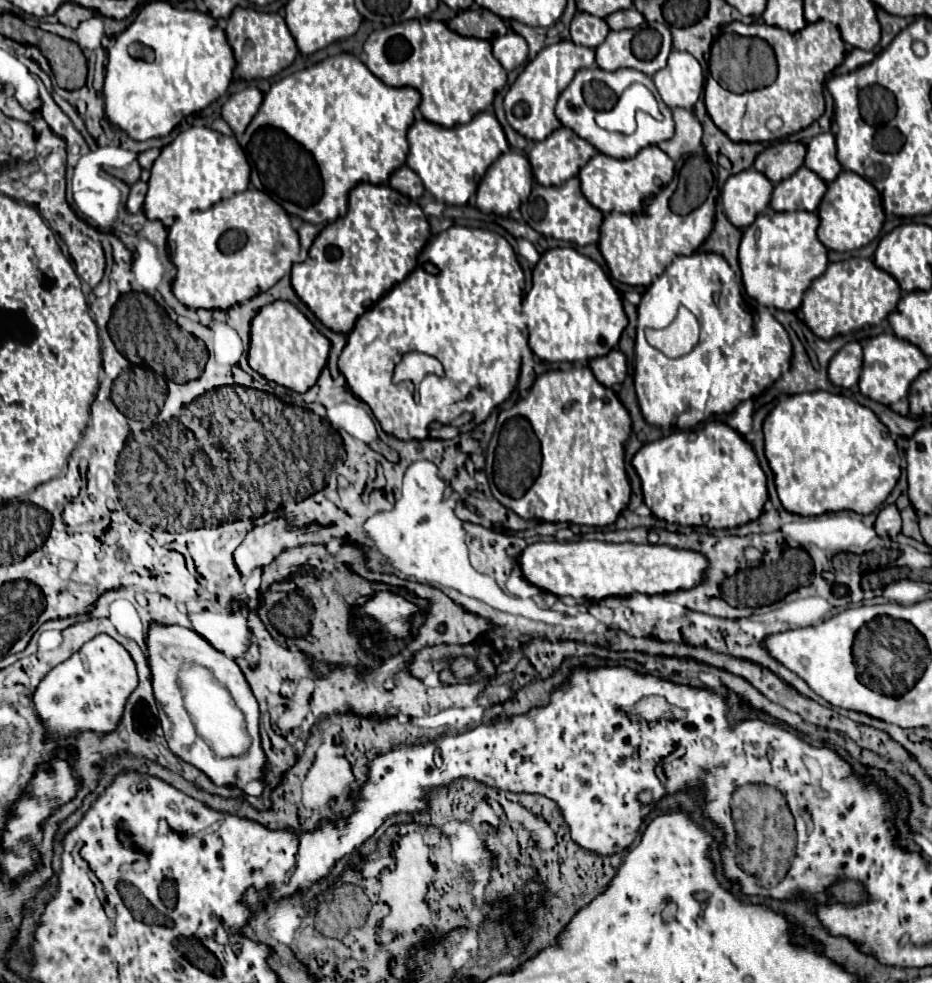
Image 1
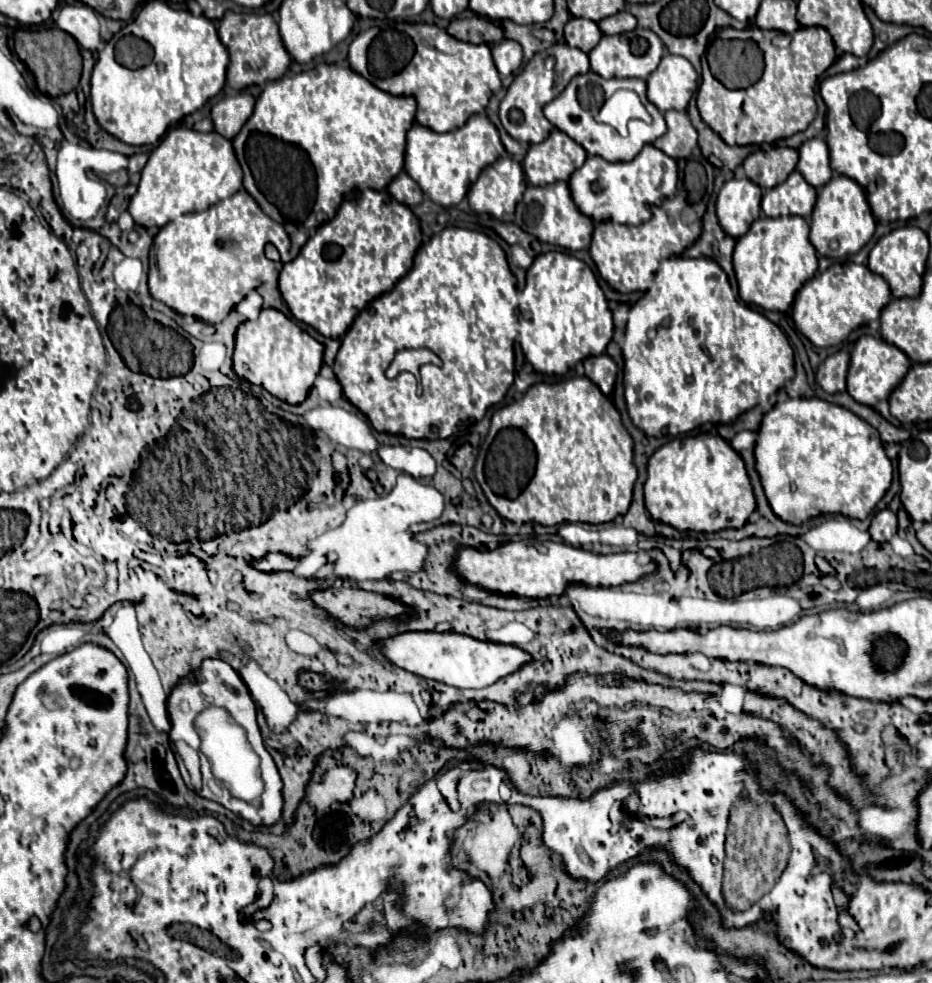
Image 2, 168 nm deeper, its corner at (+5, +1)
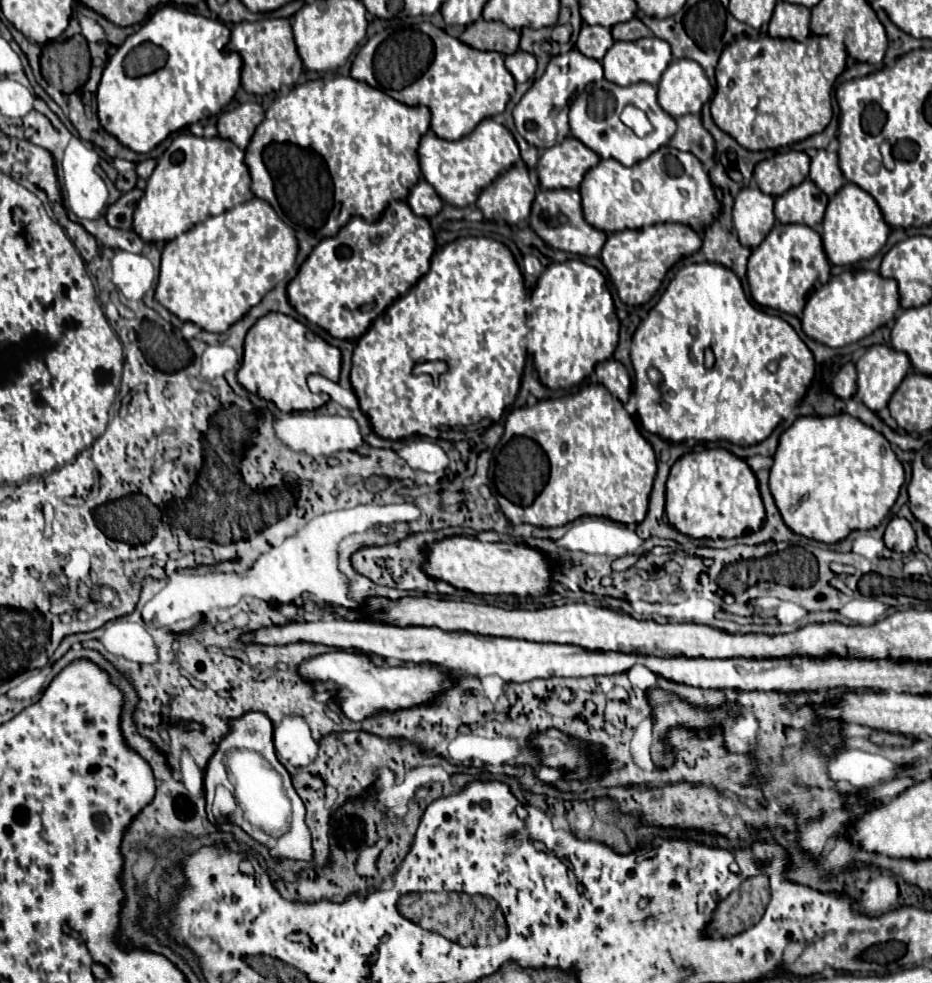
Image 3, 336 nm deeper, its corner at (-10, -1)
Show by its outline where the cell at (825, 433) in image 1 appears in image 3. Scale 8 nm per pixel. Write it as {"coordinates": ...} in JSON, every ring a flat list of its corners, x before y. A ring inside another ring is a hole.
{"coordinates":[[851,415,801,417,783,435,773,457,769,487,785,525,803,537,833,545,851,531,881,525,905,481,889,441]]}

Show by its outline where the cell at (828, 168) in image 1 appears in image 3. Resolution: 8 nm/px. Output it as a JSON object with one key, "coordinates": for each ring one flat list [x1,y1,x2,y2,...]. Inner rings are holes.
{"coordinates":[[817,151,817,155,811,159,811,171,809,179,827,195,833,197,841,185,843,185,843,173,839,169,837,153,831,151]]}

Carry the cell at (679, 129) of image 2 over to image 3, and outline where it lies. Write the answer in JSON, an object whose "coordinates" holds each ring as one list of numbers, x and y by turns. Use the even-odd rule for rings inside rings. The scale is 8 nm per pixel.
{"coordinates":[[683,115,677,119,677,133,669,141,679,151,693,153,699,161,707,161,715,153,715,141,703,127,699,115]]}

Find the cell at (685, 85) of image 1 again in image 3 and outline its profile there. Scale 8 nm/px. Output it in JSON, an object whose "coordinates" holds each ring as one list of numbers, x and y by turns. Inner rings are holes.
{"coordinates":[[691,59,673,61,665,69,657,89,657,101,661,109,673,119,687,113,699,115,703,103,709,101,711,95,713,87,705,71]]}

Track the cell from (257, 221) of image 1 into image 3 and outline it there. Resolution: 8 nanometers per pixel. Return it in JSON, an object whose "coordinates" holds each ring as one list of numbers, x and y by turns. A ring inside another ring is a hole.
{"coordinates":[[253,197,231,211,207,217,163,247,155,301,181,321,191,321,203,331,223,333,263,299,275,275,287,263,291,269,295,257,295,231,277,217,267,201]]}

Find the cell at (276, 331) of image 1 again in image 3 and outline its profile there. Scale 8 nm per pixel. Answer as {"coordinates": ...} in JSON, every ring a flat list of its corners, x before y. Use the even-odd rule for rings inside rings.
{"coordinates":[[269,313,261,317,245,337,243,363,237,371,237,381,249,393,271,401,279,411,311,411,319,409,329,401,327,393,311,393,307,387,307,377,319,373,329,381,339,381,341,371,341,351,325,343,319,335,307,329,303,323,295,321,283,313]]}

